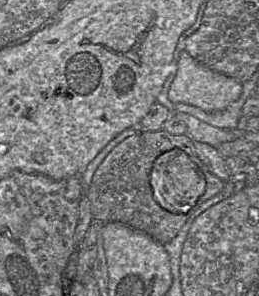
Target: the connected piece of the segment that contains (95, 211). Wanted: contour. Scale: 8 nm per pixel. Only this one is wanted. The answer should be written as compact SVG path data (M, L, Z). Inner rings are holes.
M136 127L135 133L117 144L96 169L91 185L86 190L94 219L103 222L121 222L141 230L156 241L165 244L171 241L196 210L197 205L218 194L225 181L214 176L209 168L198 158L194 150L194 140L187 135L172 135L165 130L146 131ZM173 149L186 152L203 172L206 190L196 205L187 213L171 213L154 198L150 179L153 164L157 157Z

